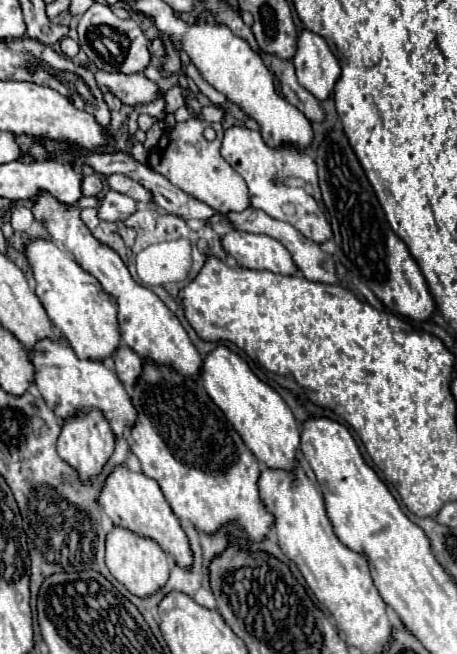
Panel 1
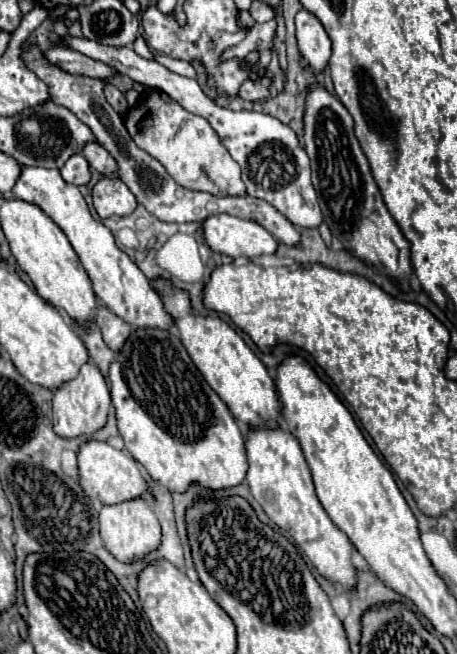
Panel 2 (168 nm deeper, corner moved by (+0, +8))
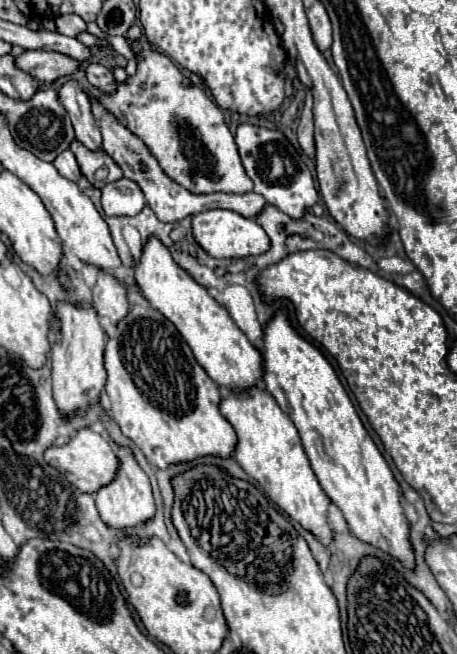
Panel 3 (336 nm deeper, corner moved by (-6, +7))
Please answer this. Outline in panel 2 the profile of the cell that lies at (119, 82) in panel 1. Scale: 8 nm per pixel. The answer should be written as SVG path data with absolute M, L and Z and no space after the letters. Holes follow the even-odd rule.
M50 48L44 52L46 60L60 70L74 74L74 76L90 76L90 78L108 78L114 74L114 70L108 64L90 60L88 56L82 56L80 52L74 52L70 48Z

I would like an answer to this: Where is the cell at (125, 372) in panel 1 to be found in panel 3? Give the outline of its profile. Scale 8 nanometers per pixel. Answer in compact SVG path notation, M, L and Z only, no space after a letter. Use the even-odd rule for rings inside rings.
M98 273L98 283L92 289L94 293L94 309L98 315L110 317L110 321L116 325L116 321L122 321L128 315L128 299L126 289L108 273Z

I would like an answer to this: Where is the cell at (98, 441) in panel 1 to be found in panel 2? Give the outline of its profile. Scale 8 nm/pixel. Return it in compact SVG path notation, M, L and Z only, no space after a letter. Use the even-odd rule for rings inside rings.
M94 362L82 364L78 376L74 380L64 382L60 388L54 390L52 398L52 424L54 432L64 438L76 438L80 434L94 434L106 424L108 408L112 406L108 384Z

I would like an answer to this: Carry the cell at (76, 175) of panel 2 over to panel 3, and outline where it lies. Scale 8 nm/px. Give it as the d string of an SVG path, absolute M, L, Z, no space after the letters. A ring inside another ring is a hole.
M72 151L60 153L56 157L56 161L54 161L54 167L60 171L60 175L64 175L70 181L80 181L80 177L82 177L80 165L78 165L78 161L76 161L76 157L74 157Z

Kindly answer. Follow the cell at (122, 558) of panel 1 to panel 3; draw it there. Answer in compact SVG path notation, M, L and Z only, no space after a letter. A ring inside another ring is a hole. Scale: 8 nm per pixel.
M116 447L116 451L118 451L118 457L120 457L118 477L108 487L102 487L96 493L96 507L98 507L100 517L106 525L110 525L118 531L126 531L126 529L132 529L136 525L152 521L154 515L156 515L156 505L154 505L150 481L148 481L146 473L138 467L138 463L136 463L134 455L130 453L130 449Z

